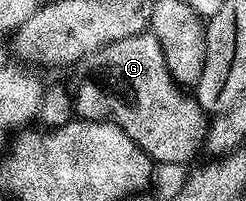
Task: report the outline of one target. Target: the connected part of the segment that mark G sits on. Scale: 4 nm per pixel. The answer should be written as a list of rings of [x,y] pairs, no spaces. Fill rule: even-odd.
[[[146,29],[140,35],[125,37],[122,41],[114,41],[102,49],[98,49],[92,55],[87,55],[79,64],[78,70],[80,70],[80,76],[76,79],[76,89],[74,87],[74,111],[79,118],[118,125],[148,154],[153,164],[156,165],[160,165],[160,163],[188,163],[199,153],[200,147],[202,151],[208,138],[209,116],[200,108],[200,102],[177,83],[175,77],[170,73],[170,69],[166,69],[166,57],[162,57],[162,45],[158,45],[158,37],[154,37],[151,30]]]

